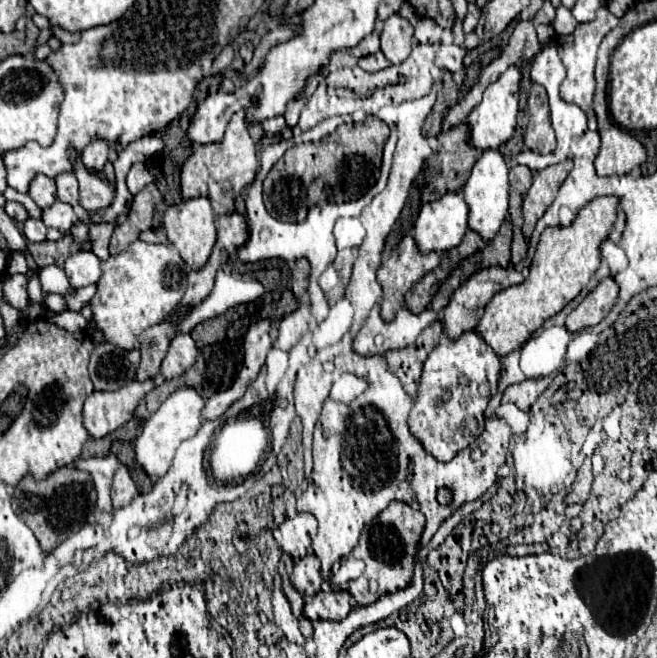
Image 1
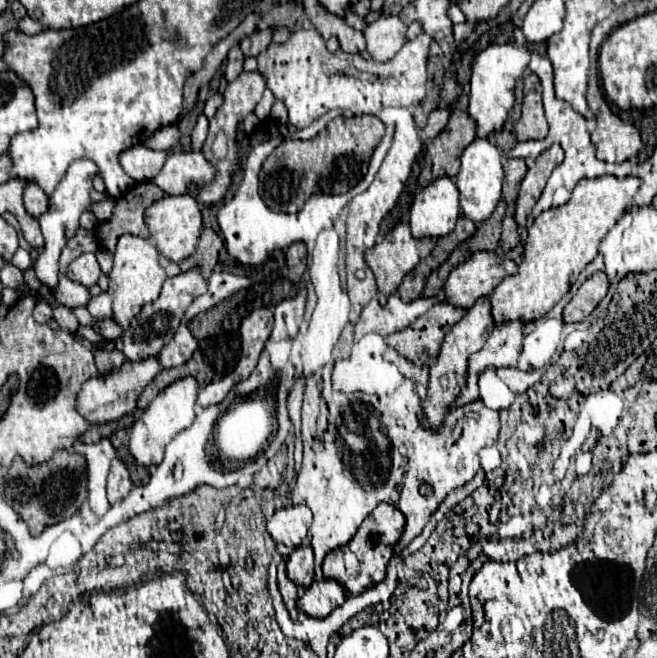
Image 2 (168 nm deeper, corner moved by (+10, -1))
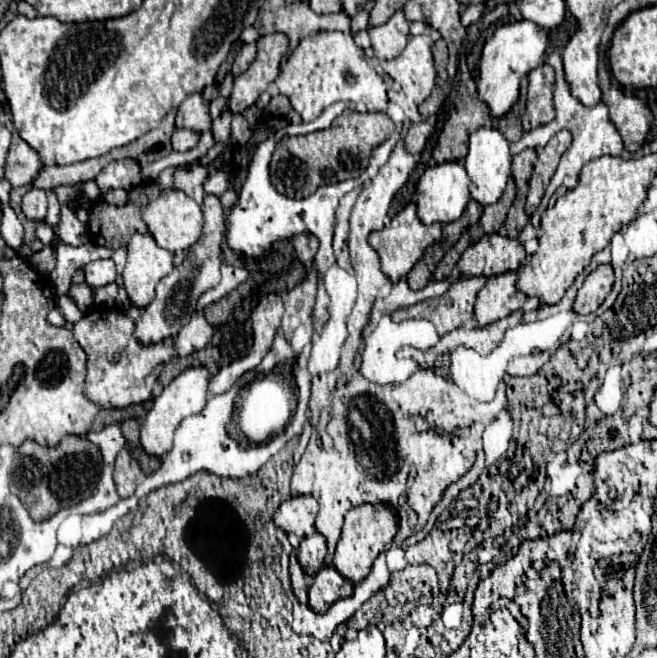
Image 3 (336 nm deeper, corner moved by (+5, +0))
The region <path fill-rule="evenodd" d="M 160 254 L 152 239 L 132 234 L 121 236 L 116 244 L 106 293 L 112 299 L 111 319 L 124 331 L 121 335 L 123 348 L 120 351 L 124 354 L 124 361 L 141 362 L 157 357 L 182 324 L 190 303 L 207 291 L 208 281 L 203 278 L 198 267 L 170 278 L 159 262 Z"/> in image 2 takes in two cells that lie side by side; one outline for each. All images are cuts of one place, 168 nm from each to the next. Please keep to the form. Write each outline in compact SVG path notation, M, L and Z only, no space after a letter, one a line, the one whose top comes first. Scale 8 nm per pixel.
M125 234L119 238L114 252L113 270L109 273L109 287L106 293L112 299L112 317L124 330L141 313L146 304L158 300L161 289L168 275L159 262L160 251L152 239Z
M198 267L172 278L167 277L158 300L146 304L141 313L130 323L130 327L124 330L123 335L121 335L123 348L120 352L124 354L124 361L141 362L147 358L157 357L166 342L173 338L177 327L182 324L182 318L190 303L193 303L194 298L203 295L207 288L208 281L203 278Z

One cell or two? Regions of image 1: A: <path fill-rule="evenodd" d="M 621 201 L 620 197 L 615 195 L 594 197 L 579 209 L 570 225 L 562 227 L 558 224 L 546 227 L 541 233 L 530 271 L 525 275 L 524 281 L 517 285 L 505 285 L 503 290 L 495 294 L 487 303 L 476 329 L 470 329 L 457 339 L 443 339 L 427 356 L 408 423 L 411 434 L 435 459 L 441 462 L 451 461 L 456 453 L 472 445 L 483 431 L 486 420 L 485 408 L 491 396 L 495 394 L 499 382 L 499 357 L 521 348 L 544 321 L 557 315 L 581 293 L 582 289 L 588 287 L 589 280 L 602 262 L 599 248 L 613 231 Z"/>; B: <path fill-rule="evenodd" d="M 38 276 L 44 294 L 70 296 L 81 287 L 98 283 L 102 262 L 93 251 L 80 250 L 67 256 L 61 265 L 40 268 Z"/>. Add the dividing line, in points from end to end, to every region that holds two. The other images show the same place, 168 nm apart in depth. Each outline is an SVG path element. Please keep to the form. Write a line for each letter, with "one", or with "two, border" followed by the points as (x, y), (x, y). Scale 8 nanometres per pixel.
A: two, border (476, 329), (487, 343), (498, 357)
B: two, border (61, 264), (68, 281), (76, 289)

